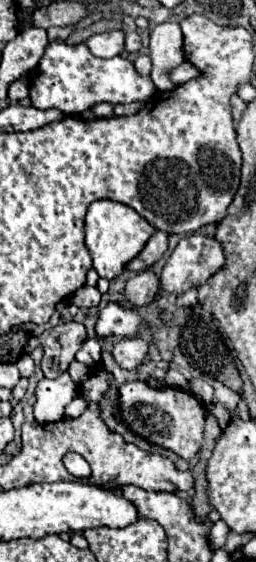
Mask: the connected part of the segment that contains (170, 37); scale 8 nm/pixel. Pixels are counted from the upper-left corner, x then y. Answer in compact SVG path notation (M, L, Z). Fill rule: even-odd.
M163 22L151 30L151 44L149 44L149 56L153 60L151 80L157 86L159 92L171 92L177 88L169 76L173 68L185 62L183 52L183 36L181 28L175 22Z

